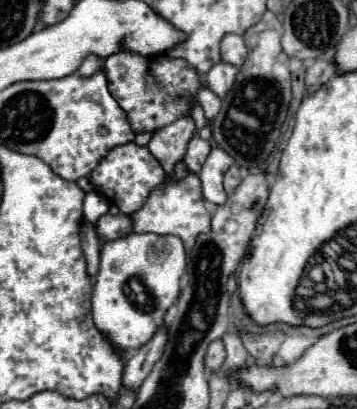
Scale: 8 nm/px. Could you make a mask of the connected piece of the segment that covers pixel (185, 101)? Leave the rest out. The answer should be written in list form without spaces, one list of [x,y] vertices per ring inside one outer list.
[[[119,49],[103,61],[103,71],[109,83],[109,93],[127,113],[129,125],[135,133],[155,133],[161,127],[191,115],[191,103],[201,89],[201,77],[185,59],[155,59],[133,51]]]

